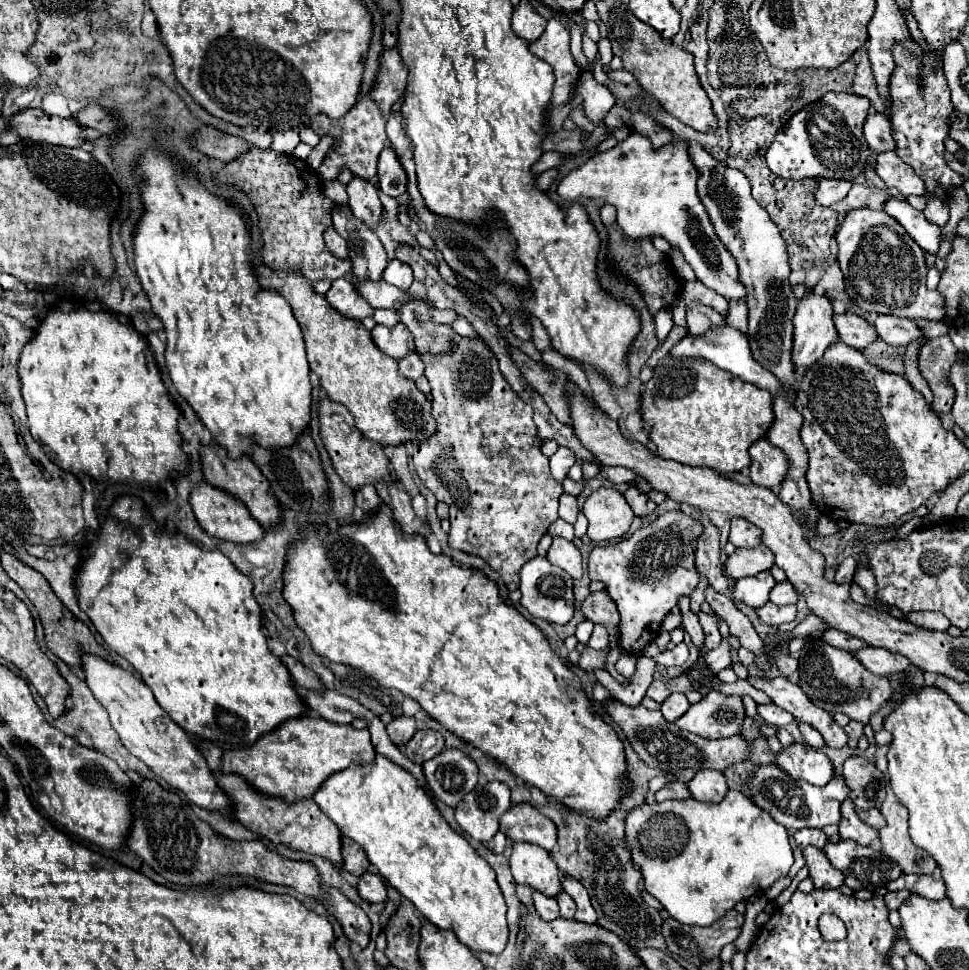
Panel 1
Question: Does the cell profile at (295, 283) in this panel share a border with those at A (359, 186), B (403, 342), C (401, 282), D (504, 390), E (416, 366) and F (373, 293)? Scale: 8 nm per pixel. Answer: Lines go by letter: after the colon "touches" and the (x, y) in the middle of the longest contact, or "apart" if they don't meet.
A: apart
B: touches (380, 350)
C: apart
D: touches (435, 426)
E: touches (403, 375)
F: apart

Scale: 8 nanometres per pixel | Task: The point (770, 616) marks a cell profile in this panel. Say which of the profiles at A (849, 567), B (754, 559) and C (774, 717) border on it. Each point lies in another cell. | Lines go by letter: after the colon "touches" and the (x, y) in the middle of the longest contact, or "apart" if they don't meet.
A: apart
B: apart
C: apart

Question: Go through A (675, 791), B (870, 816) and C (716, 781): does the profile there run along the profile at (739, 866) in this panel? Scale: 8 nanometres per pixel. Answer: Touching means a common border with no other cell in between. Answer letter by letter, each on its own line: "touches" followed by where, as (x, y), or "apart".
A: touches (671, 799)
B: apart
C: touches (710, 801)

